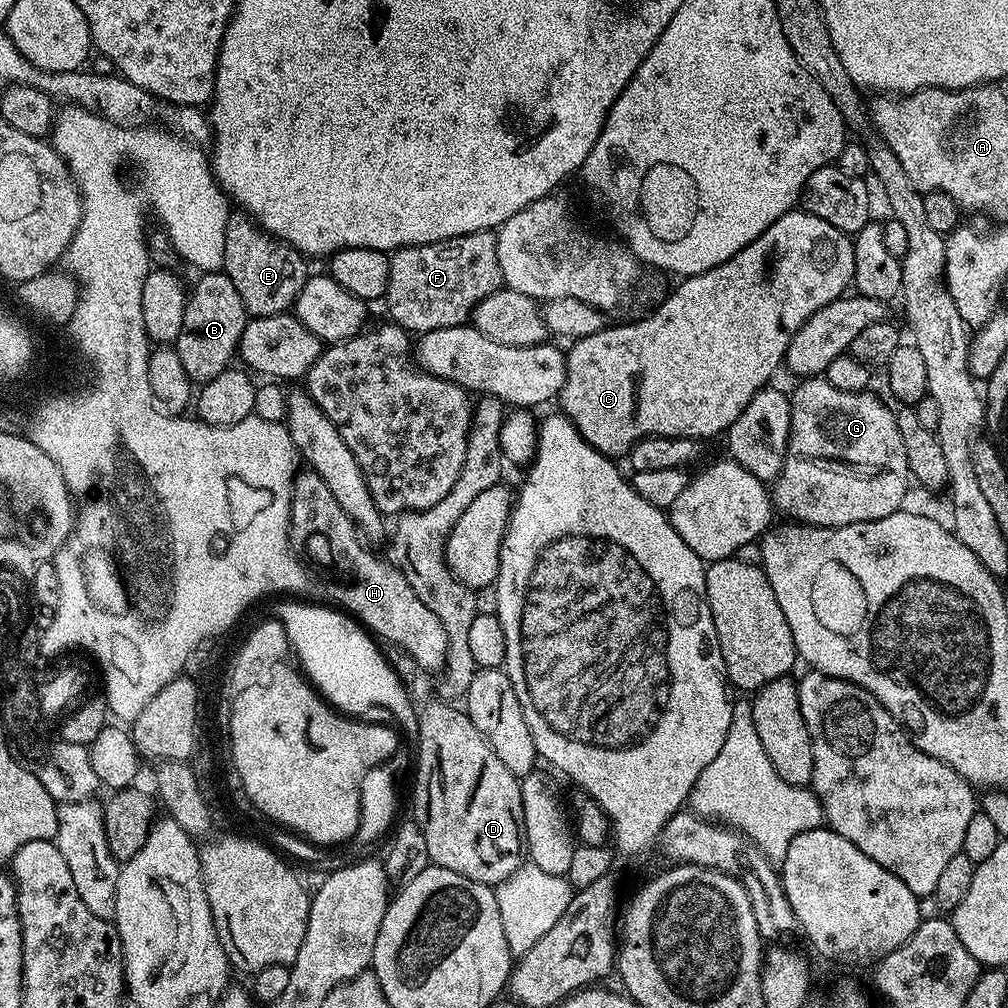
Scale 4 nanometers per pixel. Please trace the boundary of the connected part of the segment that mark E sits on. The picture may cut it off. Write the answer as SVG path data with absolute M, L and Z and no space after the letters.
M232 214L226 226L226 258L223 272L234 282L249 317L277 316L295 305L302 286L308 281L309 261L297 248L264 231L251 216Z

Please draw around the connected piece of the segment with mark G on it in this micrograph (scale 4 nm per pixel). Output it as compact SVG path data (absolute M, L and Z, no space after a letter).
M804 378L799 381L796 393L791 393L792 413L790 414L790 438L788 439L788 453L784 456L784 465L780 476L771 485L770 495L775 511L785 512L787 519L801 524L813 524L815 528L841 528L847 524L857 524L867 520L881 520L894 514L901 507L904 495L908 492L910 473L906 462L906 446L902 442L902 434L898 434L896 412L888 409L876 396L871 396L871 391L851 392L838 390L838 386L830 386L830 382L823 378Z

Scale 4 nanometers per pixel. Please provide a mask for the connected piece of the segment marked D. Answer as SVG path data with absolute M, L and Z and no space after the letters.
M433 698L425 708L419 709L418 715L418 734L414 737L416 781L412 784L411 815L422 830L422 838L426 838L429 861L435 867L454 870L454 874L462 874L462 878L470 878L479 884L501 884L522 863L521 781L502 766L498 754L494 754L490 742L486 742L463 707Z

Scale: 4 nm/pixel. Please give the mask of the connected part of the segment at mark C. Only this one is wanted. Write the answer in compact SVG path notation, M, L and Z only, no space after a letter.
M803 210L787 212L782 218L775 220L761 236L754 238L750 246L746 246L734 258L722 262L718 267L706 270L697 276L686 276L679 281L676 289L669 291L659 301L660 308L656 308L645 320L636 320L633 324L616 324L600 328L581 340L571 341L566 352L566 374L564 385L558 397L559 411L571 420L573 426L580 432L580 436L594 450L609 458L624 458L631 452L632 446L639 440L650 436L664 436L668 440L694 440L704 442L707 436L727 433L728 428L746 410L750 398L758 394L758 390L769 383L768 380L776 372L776 367L785 363L788 347L792 336L815 314L822 306L834 302L839 296L845 295L852 284L854 274L854 246L853 237L847 232L830 226L830 222L822 222L814 214Z

